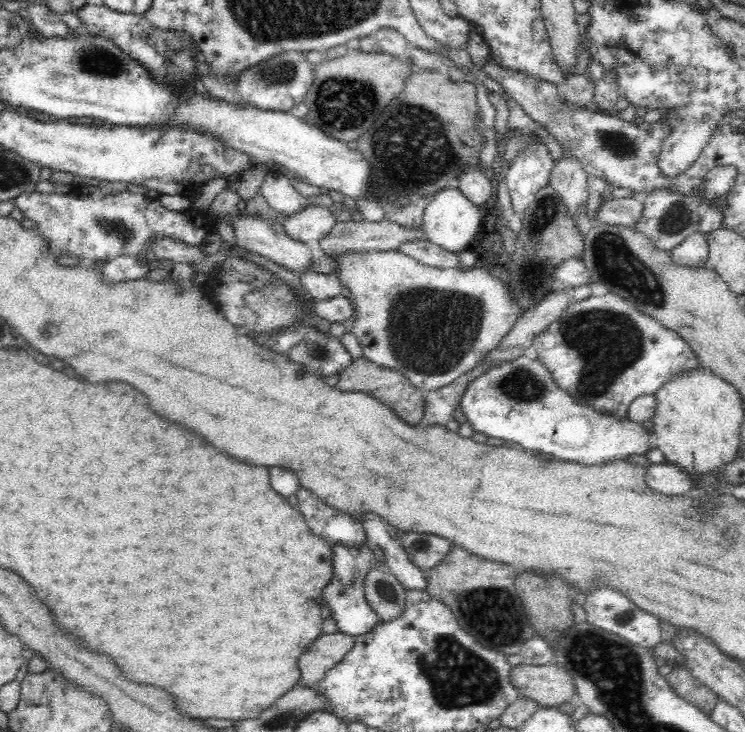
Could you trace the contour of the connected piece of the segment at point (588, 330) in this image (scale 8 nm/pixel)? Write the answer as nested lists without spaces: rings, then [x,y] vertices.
[[[612,292],[606,293],[604,296],[600,297],[590,295],[583,301],[573,301],[570,306],[568,306],[568,310],[560,316],[560,320],[556,320],[556,322],[550,324],[544,332],[536,336],[533,346],[538,353],[538,360],[548,369],[548,373],[550,373],[550,377],[552,377],[552,381],[556,383],[558,389],[562,389],[562,391],[568,393],[568,396],[572,397],[576,403],[584,405],[584,407],[588,407],[592,409],[592,411],[600,413],[600,415],[613,416],[621,420],[629,418],[630,404],[632,404],[636,398],[655,396],[666,384],[676,381],[677,379],[682,379],[683,377],[688,377],[701,368],[698,355],[696,355],[692,347],[688,345],[688,341],[685,341],[676,331],[666,328],[659,320],[640,312],[633,302]]]

